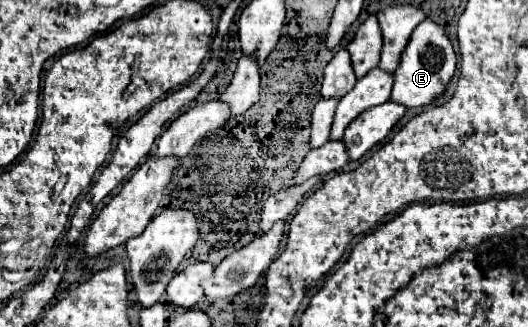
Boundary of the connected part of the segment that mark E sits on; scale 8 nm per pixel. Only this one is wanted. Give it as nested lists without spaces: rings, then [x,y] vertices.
[[[424,19],[418,25],[418,29],[414,29],[406,53],[402,53],[402,65],[398,67],[398,73],[394,73],[394,87],[390,101],[400,103],[406,109],[430,105],[434,99],[446,93],[454,73],[456,73],[456,53],[450,39],[446,37],[446,31],[434,21]]]

